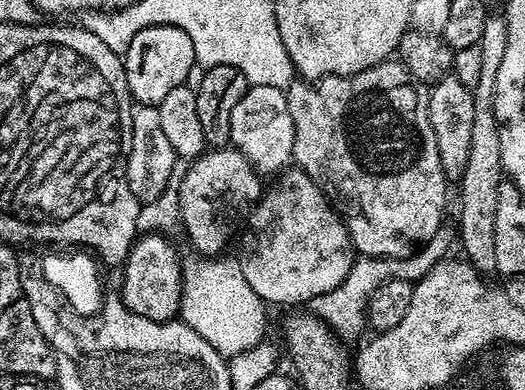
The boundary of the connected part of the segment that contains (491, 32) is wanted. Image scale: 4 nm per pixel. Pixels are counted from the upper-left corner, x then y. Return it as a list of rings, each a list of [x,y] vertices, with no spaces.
[[[488,16],[485,31],[478,43],[481,55],[481,79],[477,79],[473,90],[473,139],[469,143],[469,163],[465,163],[463,178],[457,182],[459,189],[459,241],[463,244],[466,260],[480,273],[494,274],[495,268],[495,224],[497,223],[497,191],[504,176],[499,143],[499,123],[495,120],[495,92],[497,71],[501,71],[501,59],[505,59],[507,42],[506,16]]]

